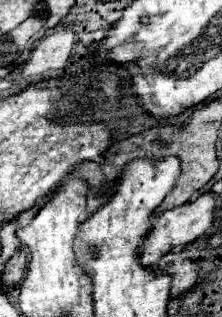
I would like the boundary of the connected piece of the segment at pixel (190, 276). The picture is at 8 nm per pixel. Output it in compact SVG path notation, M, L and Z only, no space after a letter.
M169 252L157 264L157 272L169 272L173 276L173 282L171 282L171 300L173 300L173 298L183 296L185 292L189 292L195 286L199 262L183 260L177 252Z

